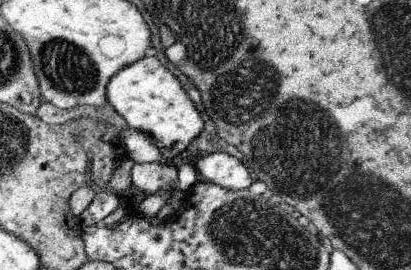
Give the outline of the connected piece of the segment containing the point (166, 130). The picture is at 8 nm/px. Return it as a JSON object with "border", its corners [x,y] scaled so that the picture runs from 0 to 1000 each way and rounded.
{"border":[[[353,207],[287,263],[260,311],[258,348],[263,378],[304,441],[311,470],[363,504],[399,589],[418,596],[431,574],[450,578],[450,559],[496,470],[494,441],[450,322],[455,315],[440,322],[436,293],[397,248],[380,207]]]}

